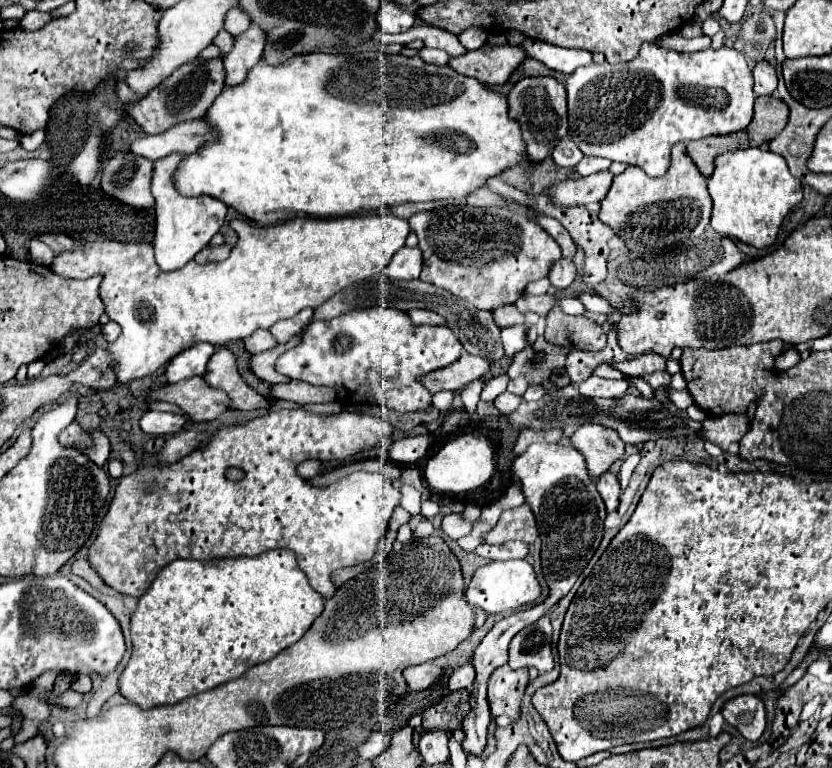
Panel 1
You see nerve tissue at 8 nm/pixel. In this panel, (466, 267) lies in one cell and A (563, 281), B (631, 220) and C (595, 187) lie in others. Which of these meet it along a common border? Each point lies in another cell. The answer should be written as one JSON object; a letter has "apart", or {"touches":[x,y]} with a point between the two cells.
{"A":{"touches":[551,265]},"B":"apart","C":"apart"}

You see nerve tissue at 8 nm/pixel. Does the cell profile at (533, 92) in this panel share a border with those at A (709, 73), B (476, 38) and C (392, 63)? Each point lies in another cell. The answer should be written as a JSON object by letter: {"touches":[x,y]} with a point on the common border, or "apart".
{"A":{"touches":[567,106]},"B":"apart","C":{"touches":[519,126]}}

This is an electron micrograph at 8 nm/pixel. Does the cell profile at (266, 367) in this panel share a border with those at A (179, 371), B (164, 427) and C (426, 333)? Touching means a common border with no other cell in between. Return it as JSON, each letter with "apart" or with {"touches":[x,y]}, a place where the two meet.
{"A":"apart","B":"apart","C":{"touches":[283,353]}}

